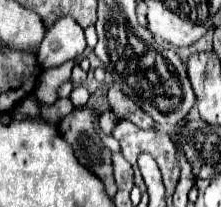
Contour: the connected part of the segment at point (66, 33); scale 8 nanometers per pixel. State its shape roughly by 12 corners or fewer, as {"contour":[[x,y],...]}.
{"contour":[[62,17],[46,30],[36,61],[58,67],[86,49],[84,29]]}

